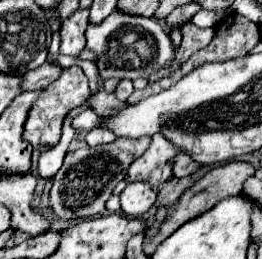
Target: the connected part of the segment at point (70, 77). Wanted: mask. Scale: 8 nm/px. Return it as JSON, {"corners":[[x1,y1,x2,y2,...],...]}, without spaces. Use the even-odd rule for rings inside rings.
{"corners":[[69,66,69,68,61,68,61,76,51,82,37,98,37,102,33,102,29,114,27,114,27,120,25,120,25,130,23,130,23,138,27,142,33,144,33,148,39,148,39,150,47,150,51,146,55,146,61,138,61,126,63,126,63,120,65,116,81,106,87,98,91,96,91,90,89,90,89,82,87,82,87,76,83,74,83,70,79,66]]}

